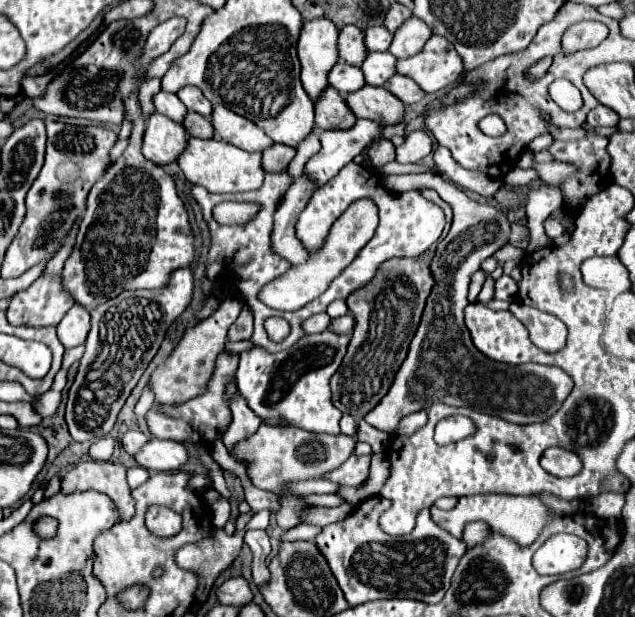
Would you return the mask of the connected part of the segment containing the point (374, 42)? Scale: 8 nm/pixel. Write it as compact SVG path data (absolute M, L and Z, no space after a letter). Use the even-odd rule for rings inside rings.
M382 26L366 28L364 36L366 36L366 48L368 48L370 52L388 50L390 44L392 44L392 34L390 34L386 28L382 28Z

